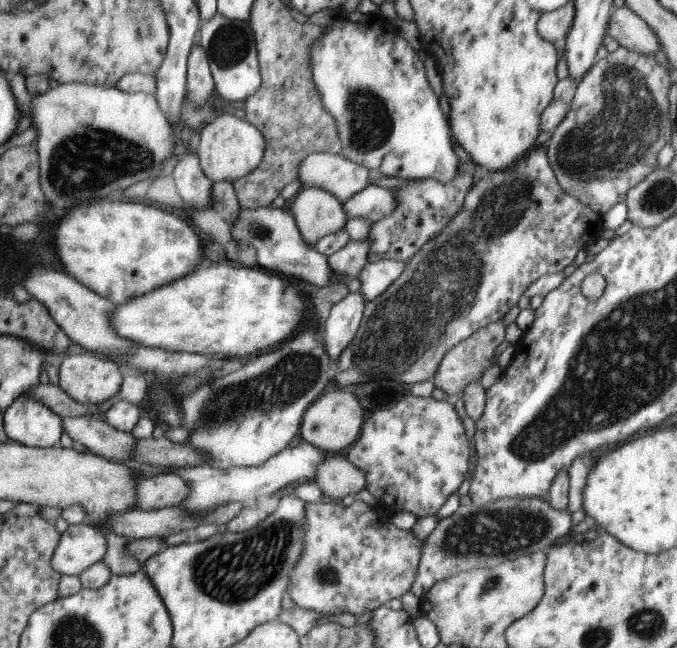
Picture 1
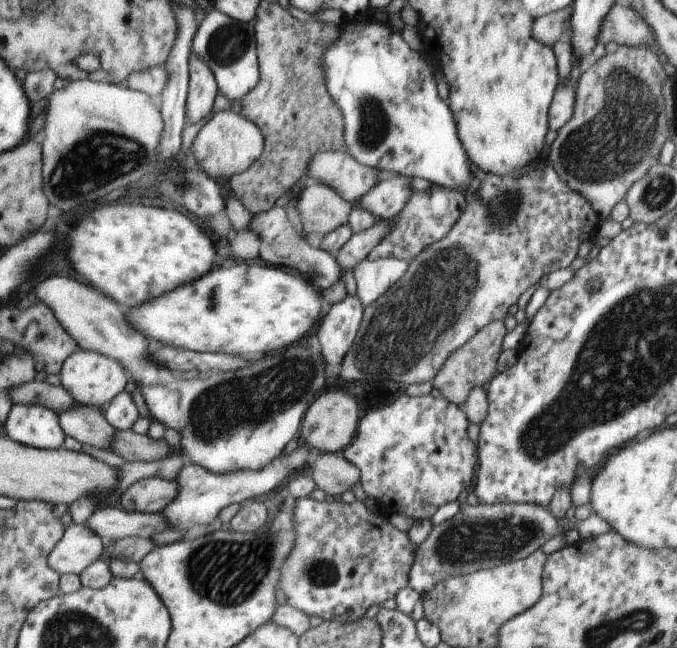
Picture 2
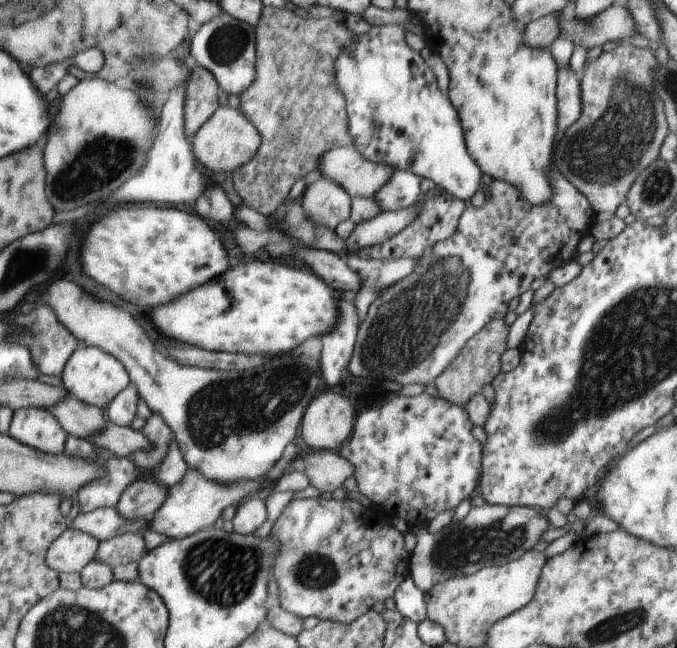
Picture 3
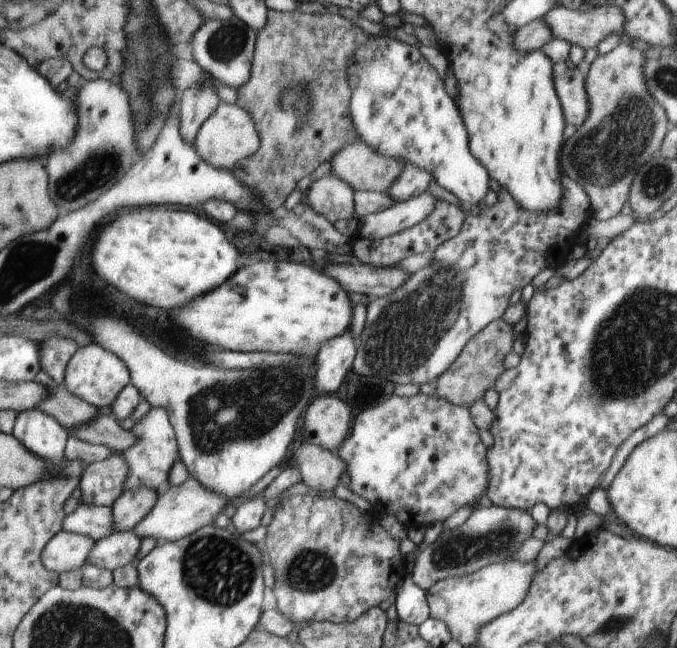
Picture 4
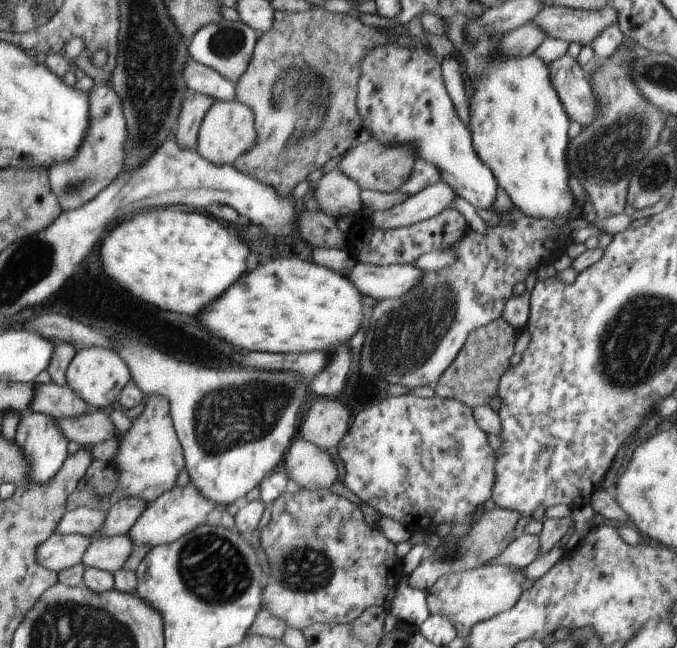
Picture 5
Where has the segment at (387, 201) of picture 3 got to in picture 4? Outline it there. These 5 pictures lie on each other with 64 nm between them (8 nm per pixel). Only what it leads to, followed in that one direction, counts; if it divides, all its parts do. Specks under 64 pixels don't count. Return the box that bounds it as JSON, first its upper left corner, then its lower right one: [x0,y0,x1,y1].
[386,164,432,204]

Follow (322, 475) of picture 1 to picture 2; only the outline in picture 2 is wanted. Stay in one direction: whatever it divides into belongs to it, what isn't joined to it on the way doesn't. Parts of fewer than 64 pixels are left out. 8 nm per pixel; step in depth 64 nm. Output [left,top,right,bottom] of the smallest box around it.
[309,451,360,496]

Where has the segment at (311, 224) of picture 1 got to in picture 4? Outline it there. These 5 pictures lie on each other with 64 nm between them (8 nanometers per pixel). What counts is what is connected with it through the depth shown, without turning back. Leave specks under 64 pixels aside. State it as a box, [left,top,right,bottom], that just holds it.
[307,174,354,224]

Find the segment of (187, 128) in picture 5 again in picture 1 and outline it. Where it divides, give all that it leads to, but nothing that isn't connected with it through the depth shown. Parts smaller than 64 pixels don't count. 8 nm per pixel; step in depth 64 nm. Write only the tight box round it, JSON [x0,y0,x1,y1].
[186,43,215,106]

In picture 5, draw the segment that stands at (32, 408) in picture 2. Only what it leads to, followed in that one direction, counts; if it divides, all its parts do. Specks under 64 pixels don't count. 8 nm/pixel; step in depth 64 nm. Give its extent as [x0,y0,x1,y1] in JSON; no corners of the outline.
[15,411,68,484]

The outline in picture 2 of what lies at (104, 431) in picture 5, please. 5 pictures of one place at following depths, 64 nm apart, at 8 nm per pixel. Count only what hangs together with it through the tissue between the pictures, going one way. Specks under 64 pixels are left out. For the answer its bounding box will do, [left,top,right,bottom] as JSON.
[112,429,173,462]

